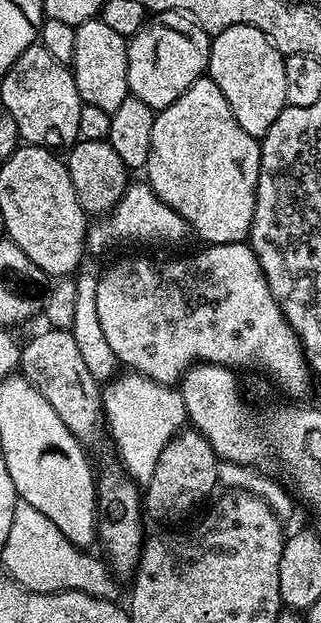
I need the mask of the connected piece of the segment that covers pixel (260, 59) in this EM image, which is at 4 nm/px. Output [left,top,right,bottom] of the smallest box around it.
[206,26,287,138]

